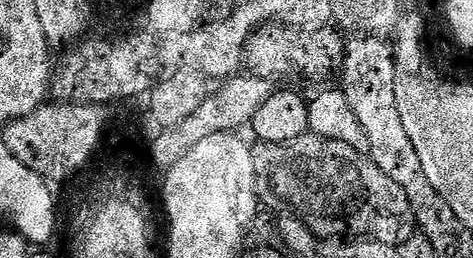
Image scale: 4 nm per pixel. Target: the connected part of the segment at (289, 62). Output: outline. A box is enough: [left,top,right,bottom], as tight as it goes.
[246,27,346,81]

